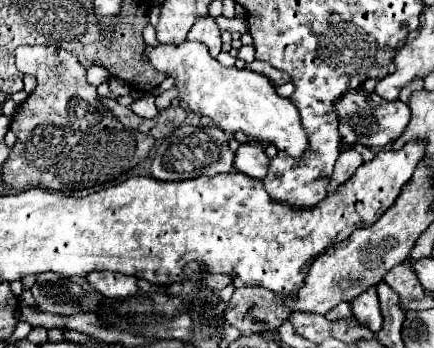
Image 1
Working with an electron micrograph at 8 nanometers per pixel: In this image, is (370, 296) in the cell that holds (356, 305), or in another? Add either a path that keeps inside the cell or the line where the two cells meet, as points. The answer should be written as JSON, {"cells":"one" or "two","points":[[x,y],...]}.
{"cells":"one","points":[[362,299]]}

